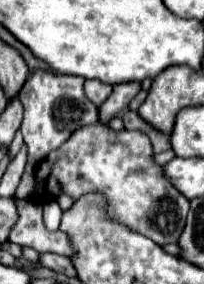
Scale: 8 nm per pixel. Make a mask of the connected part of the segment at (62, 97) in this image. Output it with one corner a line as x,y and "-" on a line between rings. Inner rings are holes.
40,69
28,77
20,91
20,103
24,107
24,119
22,119
22,135
28,149
28,163
16,189
18,198
29,198
34,192
34,165
40,163
52,149
58,149
78,127
92,125
98,121
98,109
94,103
90,103
84,95
84,79
72,77
72,75
52,75
42,73

